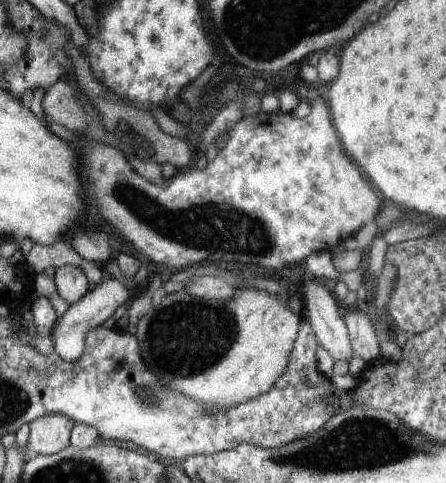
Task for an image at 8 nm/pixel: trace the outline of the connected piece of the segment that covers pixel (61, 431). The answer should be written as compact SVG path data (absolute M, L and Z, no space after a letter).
M50 413L29 423L28 449L36 456L54 455L71 445L74 421L62 413Z

